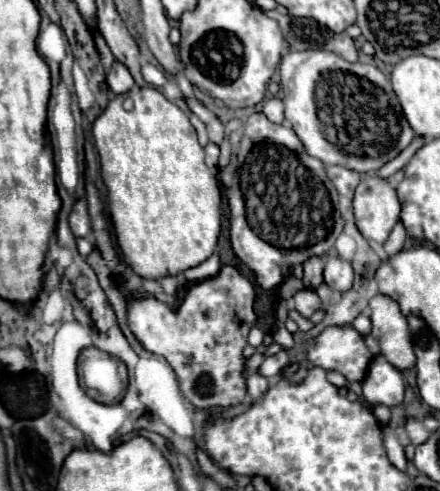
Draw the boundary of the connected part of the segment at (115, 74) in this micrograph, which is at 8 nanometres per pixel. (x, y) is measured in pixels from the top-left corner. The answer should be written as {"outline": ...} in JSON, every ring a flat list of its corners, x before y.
{"outline":[[116,61,112,65,110,73,108,73,108,87,112,89,114,95,124,95,124,93,128,93,132,89,132,85,134,85,132,75,128,73,128,69,122,63]]}

